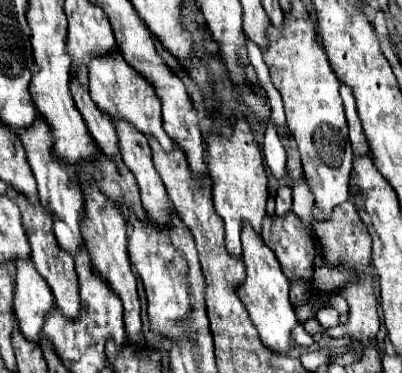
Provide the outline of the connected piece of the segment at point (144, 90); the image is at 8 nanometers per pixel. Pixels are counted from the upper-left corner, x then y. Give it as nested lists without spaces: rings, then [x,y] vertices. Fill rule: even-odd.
[[[113,52],[113,56],[97,56],[89,62],[89,92],[93,102],[111,118],[123,118],[131,122],[137,130],[143,134],[153,134],[163,150],[171,152],[173,142],[167,134],[163,134],[163,122],[161,122],[161,100],[155,94],[153,84],[145,80],[141,74],[137,74],[135,68],[131,68],[119,52]]]

